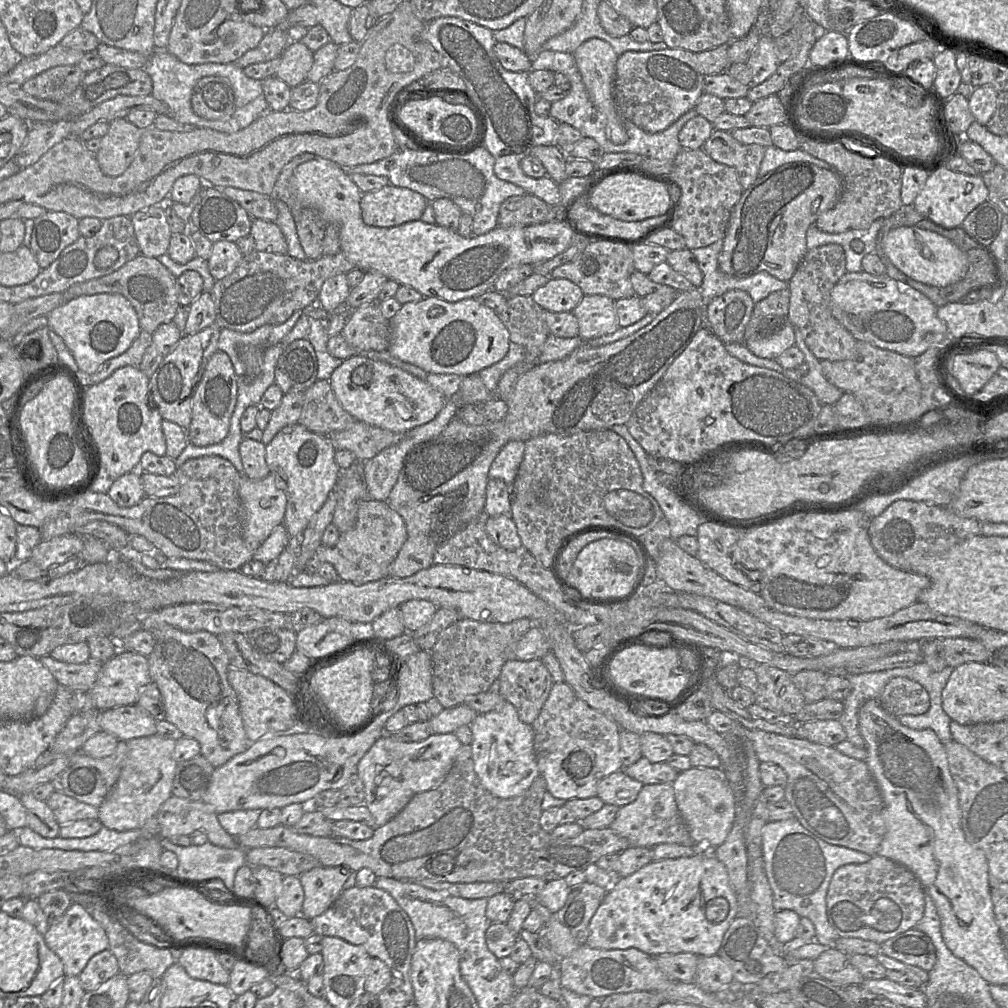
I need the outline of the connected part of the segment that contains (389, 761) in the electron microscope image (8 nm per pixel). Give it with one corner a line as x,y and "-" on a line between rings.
453,733
431,734
419,742
400,742
389,735
381,736
361,758
356,772
364,786
364,806
372,814
375,826
389,822
415,794
440,786
461,745

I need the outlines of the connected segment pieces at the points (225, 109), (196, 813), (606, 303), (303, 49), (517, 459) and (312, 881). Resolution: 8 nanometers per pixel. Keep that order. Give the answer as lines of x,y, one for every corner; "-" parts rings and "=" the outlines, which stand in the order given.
207,76
194,86
191,96
193,112
207,120
227,120
235,111
234,94
227,78
=
171,795
158,809
155,817
160,826
160,838
176,835
189,835
196,830
205,832
208,842
223,848
241,848
237,839
227,833
220,825
217,814
204,801
190,801
=
584,295
572,312
578,321
578,336
584,341
612,334
620,327
615,301
605,295
=
290,42
282,55
275,76
294,88
303,83
313,63
313,54
302,42
=
510,441
502,447
489,469
490,479
500,479
507,485
513,483
524,457
525,442
=
320,866
299,875
304,891
301,915
312,919
324,913
342,893
351,871
346,866

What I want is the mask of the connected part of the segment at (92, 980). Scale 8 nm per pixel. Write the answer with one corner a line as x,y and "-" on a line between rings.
105,949
89,959
78,978
84,991
92,991
119,972
117,958

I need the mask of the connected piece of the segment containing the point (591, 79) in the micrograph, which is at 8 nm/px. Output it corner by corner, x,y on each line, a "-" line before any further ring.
591,38
583,42
573,52
573,56
590,101
596,110
603,115
603,122
606,125
607,137
614,144
625,143
628,140
627,131
624,126
622,116
619,114
615,105
613,96
615,69
618,55
606,41
600,38

